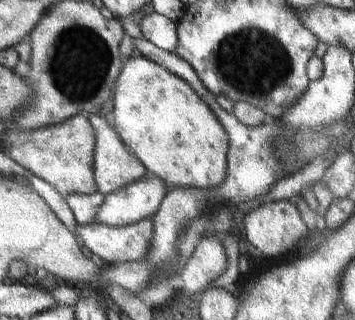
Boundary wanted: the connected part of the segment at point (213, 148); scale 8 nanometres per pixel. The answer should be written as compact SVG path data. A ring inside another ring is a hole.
M141 54L127 58L116 79L113 106L110 117L117 137L169 189L209 190L225 180L229 140L223 126L205 100L167 68Z

